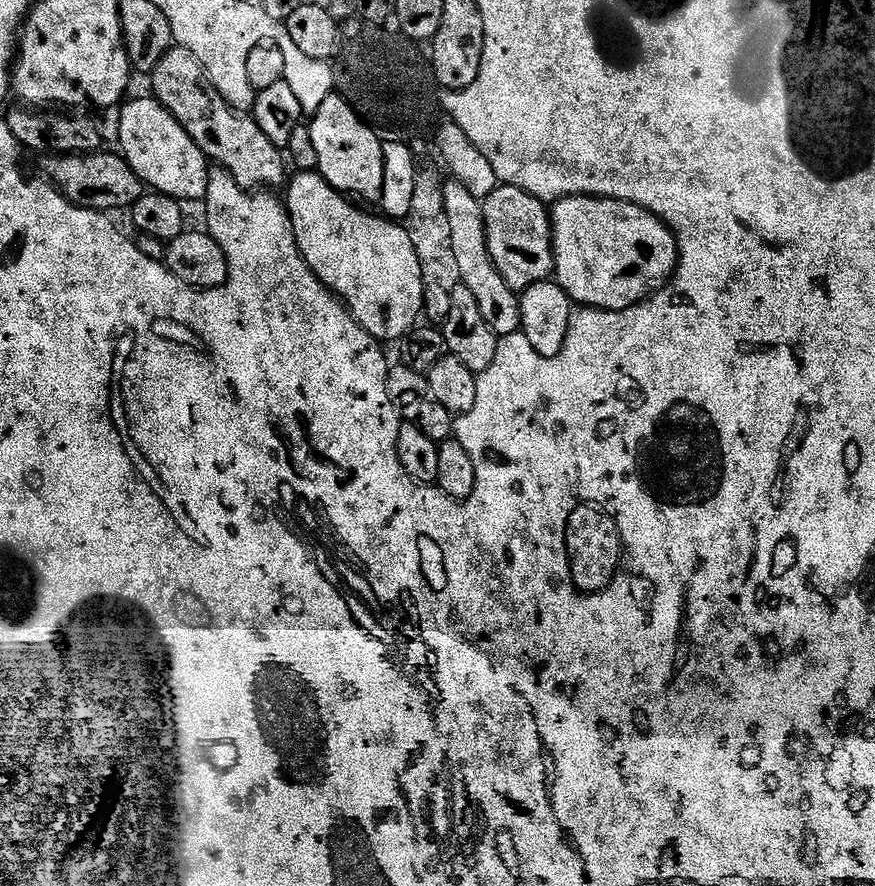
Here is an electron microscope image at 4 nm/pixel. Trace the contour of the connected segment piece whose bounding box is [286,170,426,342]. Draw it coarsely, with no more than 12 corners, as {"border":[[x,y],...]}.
{"border":[[319,171],[286,184],[302,258],[366,334],[403,340],[426,287],[407,227]]}

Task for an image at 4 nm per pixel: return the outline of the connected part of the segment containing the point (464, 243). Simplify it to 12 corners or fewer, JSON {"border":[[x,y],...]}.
{"border":[[445,183],[460,283],[496,337],[520,331],[520,297],[490,258],[483,203]]}

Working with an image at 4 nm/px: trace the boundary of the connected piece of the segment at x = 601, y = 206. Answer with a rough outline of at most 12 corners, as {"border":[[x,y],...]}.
{"border":[[625,200],[551,205],[554,280],[626,310],[672,279],[671,228]]}

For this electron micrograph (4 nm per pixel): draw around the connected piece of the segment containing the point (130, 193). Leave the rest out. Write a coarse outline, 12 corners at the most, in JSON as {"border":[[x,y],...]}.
{"border":[[52,154],[43,175],[77,208],[131,209],[146,185],[123,155]]}

